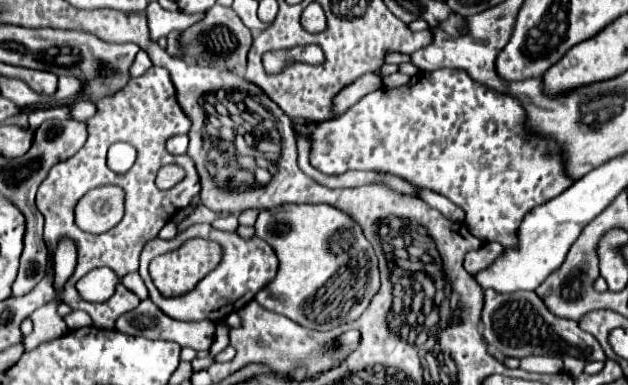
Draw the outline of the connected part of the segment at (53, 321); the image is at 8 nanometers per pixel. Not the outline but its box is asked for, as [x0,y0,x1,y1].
[23,299,67,351]

